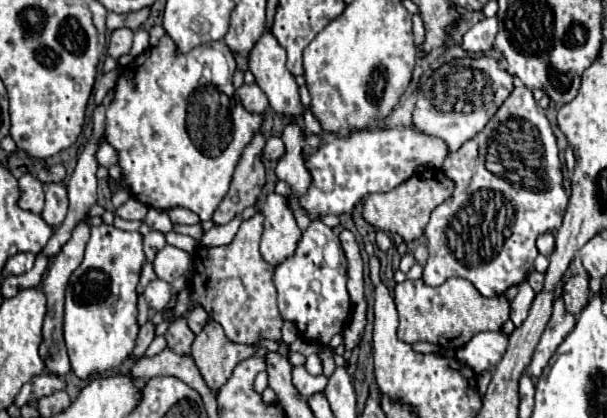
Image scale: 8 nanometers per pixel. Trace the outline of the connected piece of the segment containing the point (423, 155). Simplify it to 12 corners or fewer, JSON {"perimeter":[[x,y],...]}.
{"perimeter":[[413,125],[361,129],[321,145],[299,199],[341,215],[421,167],[447,143]]}

